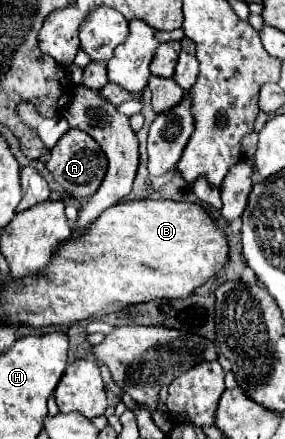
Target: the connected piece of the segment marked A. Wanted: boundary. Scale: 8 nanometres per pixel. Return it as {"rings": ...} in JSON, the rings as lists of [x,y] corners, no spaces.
{"rings":[[[68,130],[58,142],[56,146],[50,150],[48,160],[46,160],[46,168],[50,170],[50,174],[54,176],[54,180],[76,200],[88,198],[98,190],[98,184],[102,180],[102,176],[106,174],[106,156],[104,152],[98,148],[96,140],[92,136],[88,136],[82,130]]]}

